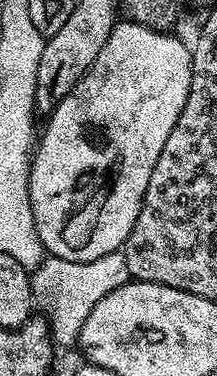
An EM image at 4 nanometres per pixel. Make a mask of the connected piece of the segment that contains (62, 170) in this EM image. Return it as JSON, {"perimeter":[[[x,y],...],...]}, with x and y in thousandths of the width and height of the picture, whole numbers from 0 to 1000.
{"perimeter":[[[585,51],[548,53],[525,64],[488,120],[470,125],[452,152],[401,186],[396,197],[364,210],[346,231],[290,258],[286,266],[230,298],[207,319],[212,351],[189,351],[166,380],[166,399],[152,404],[138,428],[138,543],[147,545],[147,577],[166,588],[166,620],[184,630],[198,665],[230,678],[267,681],[313,694],[433,694],[479,684],[484,673],[558,665],[585,641],[645,566],[645,545],[664,535],[664,513],[682,503],[682,479],[700,465],[700,449],[719,439],[719,418],[756,391],[793,340],[825,319],[843,298],[848,277],[866,263],[866,237],[880,234],[880,128],[811,101],[806,90],[733,85],[682,77],[641,61]]]}

